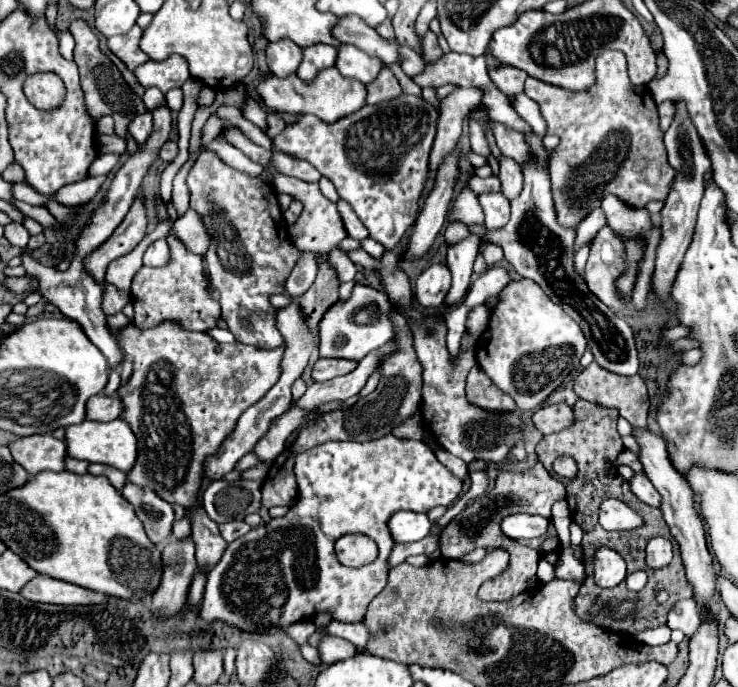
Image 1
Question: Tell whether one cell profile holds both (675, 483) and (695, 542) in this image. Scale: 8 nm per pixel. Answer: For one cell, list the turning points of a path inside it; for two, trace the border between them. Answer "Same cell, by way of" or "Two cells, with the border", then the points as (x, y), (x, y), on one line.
Same cell, by way of (683, 502)

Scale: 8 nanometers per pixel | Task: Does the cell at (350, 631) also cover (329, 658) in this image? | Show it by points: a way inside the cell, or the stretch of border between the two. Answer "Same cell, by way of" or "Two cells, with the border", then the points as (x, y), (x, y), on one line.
Two cells, with the border (318, 648), (318, 644), (320, 644), (320, 640), (324, 636), (337, 636), (347, 639), (347, 641), (356, 646)

